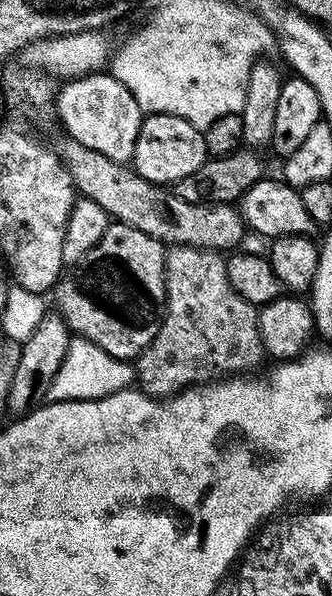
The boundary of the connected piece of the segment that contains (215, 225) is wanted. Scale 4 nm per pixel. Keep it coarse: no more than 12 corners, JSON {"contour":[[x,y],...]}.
{"contour":[[66,137],[80,197],[169,248],[233,252],[236,205],[171,196],[132,165]]}

